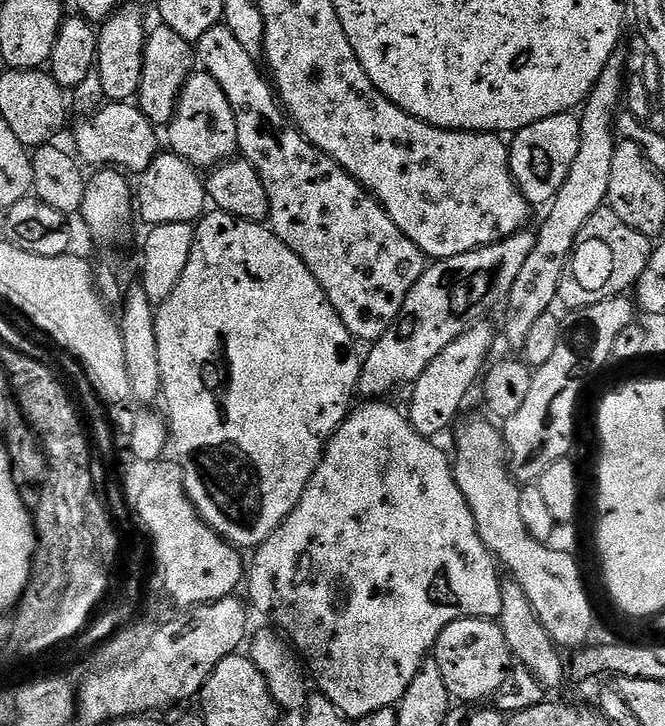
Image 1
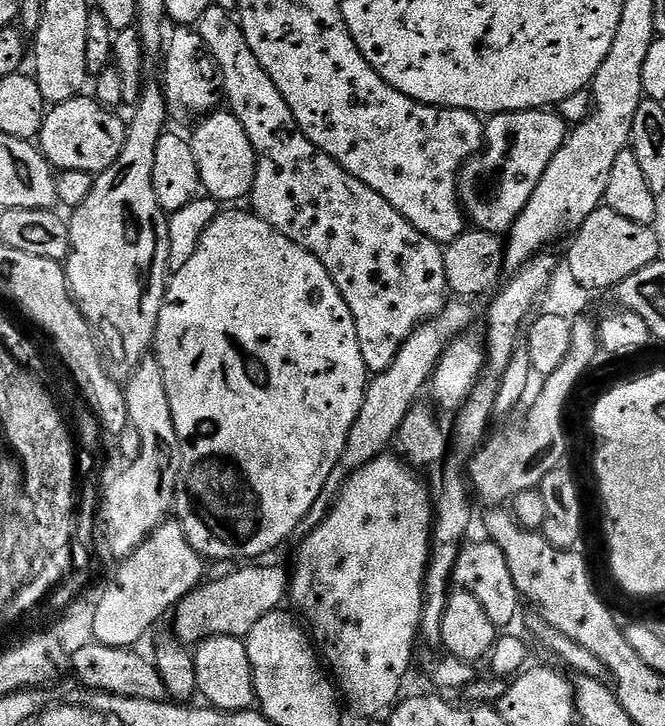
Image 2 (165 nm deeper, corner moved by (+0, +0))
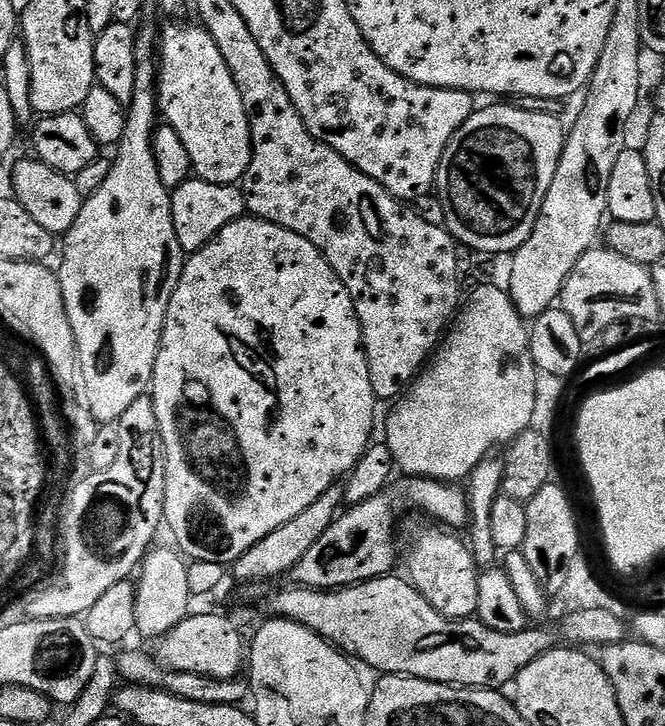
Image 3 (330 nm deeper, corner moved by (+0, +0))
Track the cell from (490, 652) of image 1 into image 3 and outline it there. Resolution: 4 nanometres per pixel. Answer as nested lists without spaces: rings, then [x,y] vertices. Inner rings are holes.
[[[444,526],[424,528],[408,552],[407,579],[424,595],[426,602],[452,620],[467,620],[480,611],[480,573],[471,547],[455,531]]]

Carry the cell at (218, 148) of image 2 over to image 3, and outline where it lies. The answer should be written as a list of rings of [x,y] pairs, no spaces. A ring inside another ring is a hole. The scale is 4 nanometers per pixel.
[[[168,22],[164,32],[162,28],[158,36],[156,99],[159,115],[171,128],[178,130],[178,138],[182,138],[182,142],[186,145],[193,173],[199,179],[215,184],[239,185],[250,166],[252,135],[242,94],[238,94],[238,82],[234,82],[230,66],[226,66],[222,53],[218,50],[218,46],[214,46],[214,38],[210,38],[208,31],[196,22],[180,23],[184,22]]]

